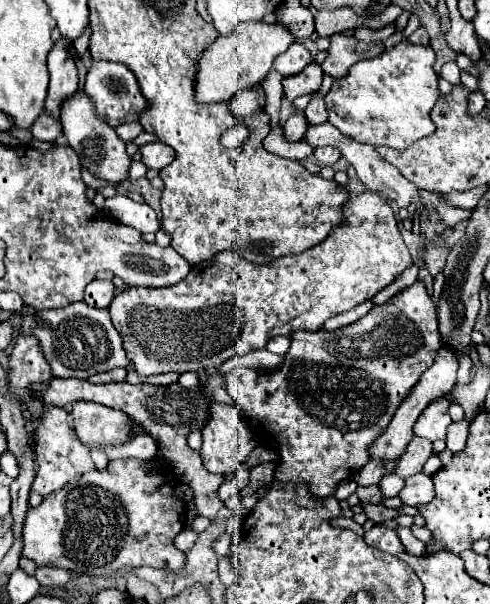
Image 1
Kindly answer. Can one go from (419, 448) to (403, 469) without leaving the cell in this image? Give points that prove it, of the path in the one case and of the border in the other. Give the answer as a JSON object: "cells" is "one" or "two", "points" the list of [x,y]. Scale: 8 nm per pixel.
{"cells":"one","points":[[414,460]]}

